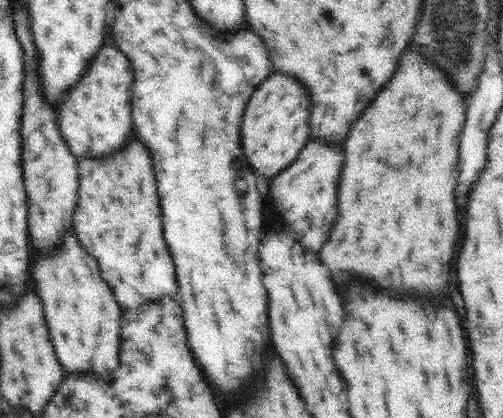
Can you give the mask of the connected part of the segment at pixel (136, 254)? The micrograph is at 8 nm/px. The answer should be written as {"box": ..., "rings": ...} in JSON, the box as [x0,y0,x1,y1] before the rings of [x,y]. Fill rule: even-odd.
{"box":[74,136,176,308],"rings":[[[132,136],[124,150],[114,152],[106,158],[84,158],[78,164],[80,188],[78,188],[78,206],[74,214],[74,232],[78,234],[80,244],[92,254],[102,270],[104,282],[110,284],[118,304],[122,308],[138,308],[144,302],[160,300],[164,294],[176,292],[176,274],[174,260],[166,248],[162,236],[162,210],[156,192],[156,176],[152,170],[152,156],[144,144]]]}

